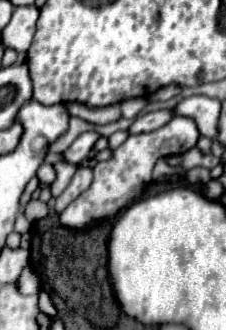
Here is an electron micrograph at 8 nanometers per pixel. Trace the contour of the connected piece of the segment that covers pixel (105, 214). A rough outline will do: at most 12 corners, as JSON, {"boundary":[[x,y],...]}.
{"boundary":[[193,119],[129,135],[93,167],[59,215],[83,229],[113,219],[151,181],[159,157],[195,147]]}

